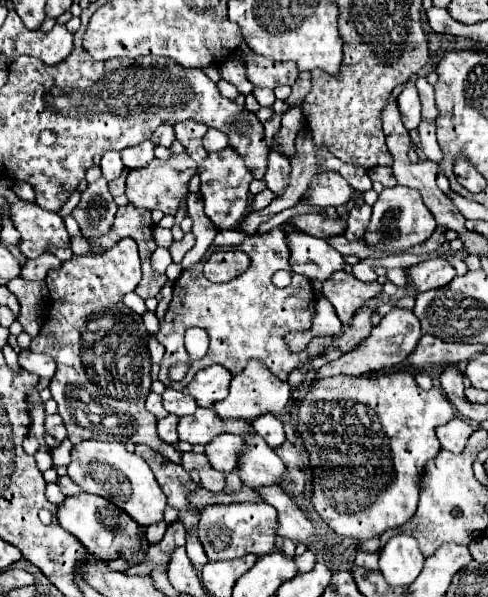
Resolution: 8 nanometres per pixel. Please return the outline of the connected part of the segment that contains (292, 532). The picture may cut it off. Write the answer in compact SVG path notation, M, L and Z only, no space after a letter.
M262 486L256 492L262 500L276 508L280 518L278 536L290 538L294 542L312 542L316 538L312 522L298 510L298 506L292 502L288 494L282 494L284 490L280 486Z

